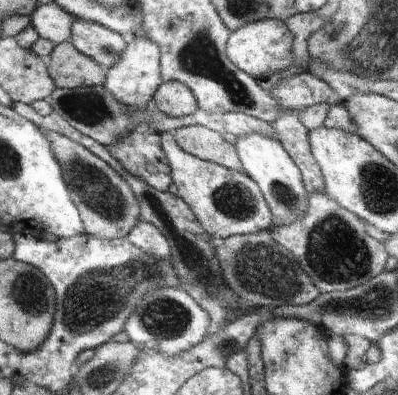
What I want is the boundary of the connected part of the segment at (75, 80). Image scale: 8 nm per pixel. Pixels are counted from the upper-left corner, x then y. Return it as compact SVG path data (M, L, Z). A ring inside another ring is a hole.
M70 40L54 45L48 58L48 73L55 88L60 89L93 88L107 80L104 67L81 54Z

